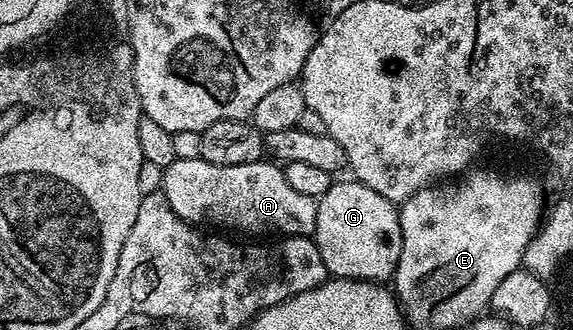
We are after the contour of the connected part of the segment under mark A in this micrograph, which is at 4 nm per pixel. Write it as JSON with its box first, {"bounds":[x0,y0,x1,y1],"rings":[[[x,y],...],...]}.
{"bounds":[161,158,317,237],"rings":[[[185,158],[184,160],[175,160],[170,166],[163,169],[163,184],[161,189],[164,198],[169,202],[173,214],[177,218],[184,220],[186,224],[192,226],[204,226],[203,224],[216,224],[219,228],[236,228],[239,232],[279,232],[280,237],[284,236],[311,236],[317,226],[317,200],[316,197],[309,194],[301,194],[298,190],[293,190],[289,182],[285,179],[282,167],[270,159],[264,158],[257,162],[245,162],[245,166],[217,166],[213,162],[205,162],[199,158]]]}

